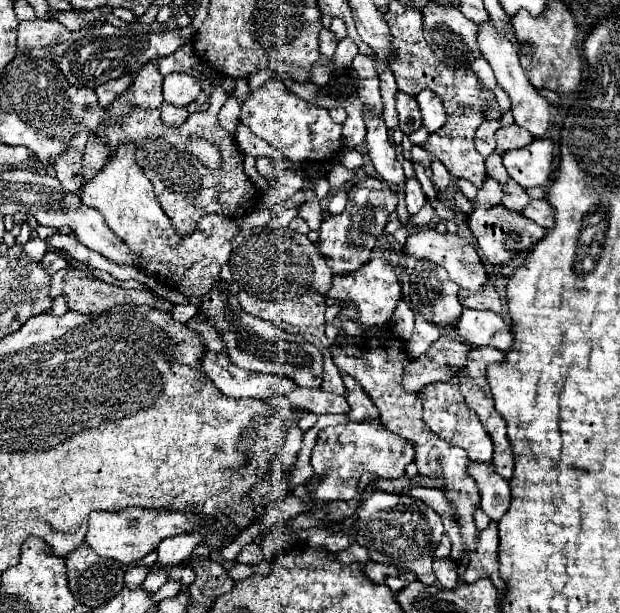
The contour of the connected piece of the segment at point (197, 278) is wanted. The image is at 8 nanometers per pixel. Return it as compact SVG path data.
M129 142L119 144L117 152L109 158L103 170L83 188L81 200L101 212L107 226L123 238L129 250L139 256L139 262L147 262L147 270L143 270L147 276L179 290L187 298L199 298L211 290L221 266L229 260L229 244L239 232L233 218L207 214L201 218L201 224L191 236L179 236L167 214L161 212L161 206L153 194L153 184L135 160L135 144Z

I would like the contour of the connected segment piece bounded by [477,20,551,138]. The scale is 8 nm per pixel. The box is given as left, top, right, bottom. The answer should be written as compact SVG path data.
M489 20L489 22L483 22L479 24L479 32L477 32L477 40L479 40L479 48L481 48L481 54L485 56L485 60L491 64L493 72L495 72L495 78L497 78L497 84L507 90L507 94L511 96L511 112L515 116L515 124L519 124L521 128L529 130L535 138L537 136L543 136L547 126L549 126L549 116L551 116L551 106L549 102L539 96L537 88L527 80L525 76L525 70L521 68L519 64L519 56L517 56L517 46L515 46L515 36L513 32L507 28L505 32L499 32L495 28L495 22Z

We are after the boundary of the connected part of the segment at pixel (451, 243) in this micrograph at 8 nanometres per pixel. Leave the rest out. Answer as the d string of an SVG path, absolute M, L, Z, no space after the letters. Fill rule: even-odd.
M419 228L417 232L409 234L407 238L407 246L403 248L403 252L393 252L393 250L387 250L383 252L383 258L387 258L391 264L397 266L397 262L401 260L407 260L407 258L413 258L413 260L429 260L437 266L443 266L447 272L449 272L449 278L465 288L465 290L471 290L471 292L481 292L483 286L487 284L487 274L485 274L485 268L481 264L481 258L477 254L477 250L465 240L461 238L459 234L439 234L437 230L433 228Z

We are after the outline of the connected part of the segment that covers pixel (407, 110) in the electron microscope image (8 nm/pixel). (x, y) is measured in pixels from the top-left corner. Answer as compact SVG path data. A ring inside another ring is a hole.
M399 92L397 94L397 112L399 112L399 128L403 134L411 134L421 128L421 116L419 108L413 96Z

